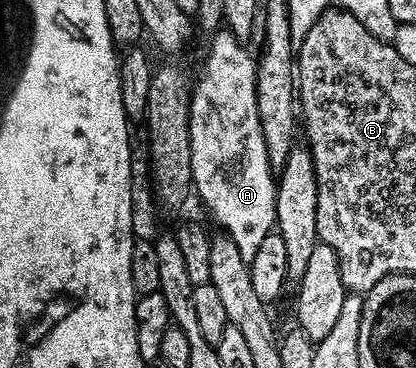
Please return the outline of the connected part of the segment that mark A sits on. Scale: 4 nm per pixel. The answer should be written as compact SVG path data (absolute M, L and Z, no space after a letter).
M230 36L227 37L226 54L222 51L222 46L218 42L214 42L210 46L210 59L202 66L202 75L197 75L196 81L193 83L190 91L190 147L192 148L192 176L194 177L193 189L196 194L202 197L204 205L210 209L210 214L219 222L221 233L227 234L232 240L232 244L236 244L236 248L240 250L240 256L248 263L253 263L256 252L260 248L260 243L264 240L264 236L268 236L275 229L276 223L276 170L271 166L268 160L268 148L264 144L264 132L260 124L260 112L256 104L256 76L258 75L258 64L255 55L249 54L245 50L243 43L239 39Z

